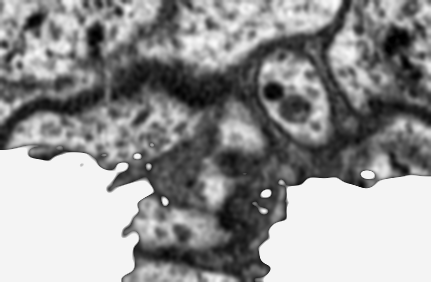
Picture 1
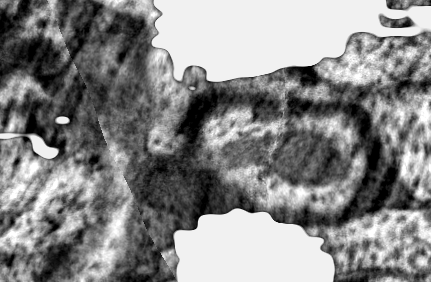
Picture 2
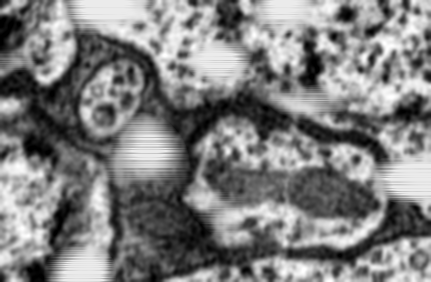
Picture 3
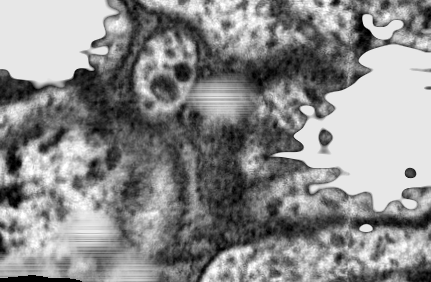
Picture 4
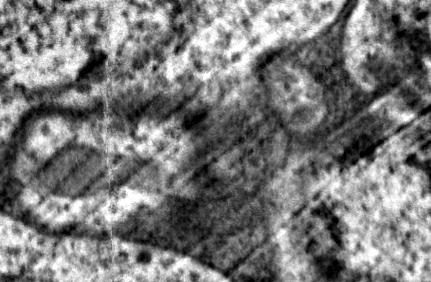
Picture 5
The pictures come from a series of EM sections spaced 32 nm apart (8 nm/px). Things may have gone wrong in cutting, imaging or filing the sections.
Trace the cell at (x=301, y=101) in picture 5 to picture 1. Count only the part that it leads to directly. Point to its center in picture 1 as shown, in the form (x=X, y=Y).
(x=289, y=89)

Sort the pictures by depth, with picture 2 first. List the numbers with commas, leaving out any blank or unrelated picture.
2, 5, 3, 4, 1

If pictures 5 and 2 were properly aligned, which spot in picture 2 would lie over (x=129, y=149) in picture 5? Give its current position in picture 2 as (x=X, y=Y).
(x=256, y=131)

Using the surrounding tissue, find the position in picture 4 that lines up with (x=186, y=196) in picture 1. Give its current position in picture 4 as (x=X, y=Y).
(x=269, y=169)

